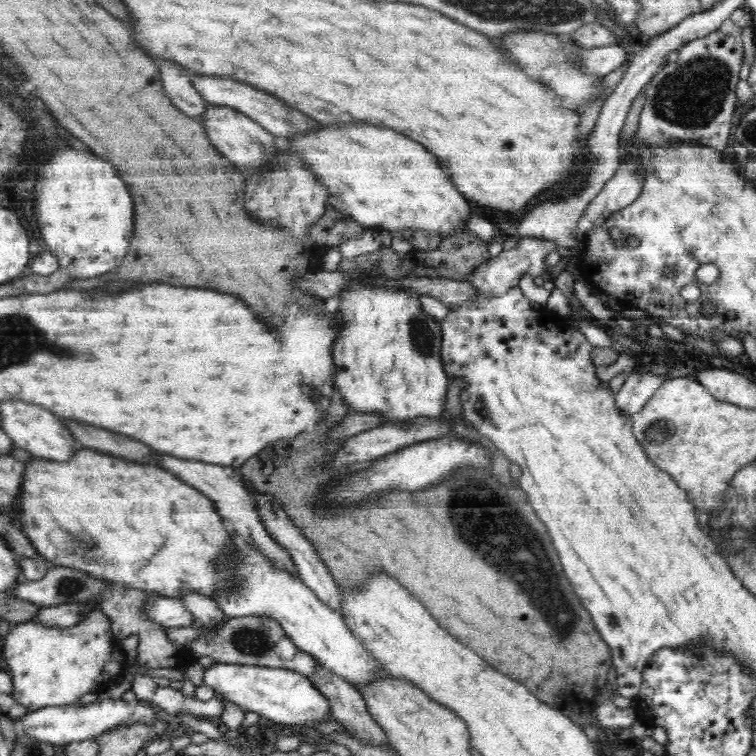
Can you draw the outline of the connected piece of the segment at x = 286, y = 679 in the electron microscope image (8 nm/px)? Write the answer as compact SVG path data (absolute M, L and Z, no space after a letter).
M217 663L205 668L203 684L242 710L258 713L277 723L309 726L332 719L328 699L304 675L289 669Z

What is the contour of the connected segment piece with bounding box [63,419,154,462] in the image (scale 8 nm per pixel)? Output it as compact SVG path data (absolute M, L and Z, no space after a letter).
M63 422L77 439L80 448L90 448L102 454L112 454L116 458L124 458L130 462L146 462L154 458L154 450L138 440L126 438L122 434L114 434L108 430L94 430L94 426L82 426L82 422Z

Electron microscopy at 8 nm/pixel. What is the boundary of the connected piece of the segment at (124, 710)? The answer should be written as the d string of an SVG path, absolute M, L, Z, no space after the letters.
M104 700L104 702L94 702L80 708L79 705L69 705L62 707L46 707L44 709L31 709L18 720L14 720L13 728L18 731L25 731L30 738L35 738L36 742L49 742L50 744L63 746L69 742L84 739L93 739L102 733L120 729L122 725L146 724L154 726L158 720L154 710L144 708L140 704L124 704L123 700Z

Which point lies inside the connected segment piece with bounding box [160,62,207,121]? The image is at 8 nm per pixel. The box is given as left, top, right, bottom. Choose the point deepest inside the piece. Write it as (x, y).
(178, 86)

